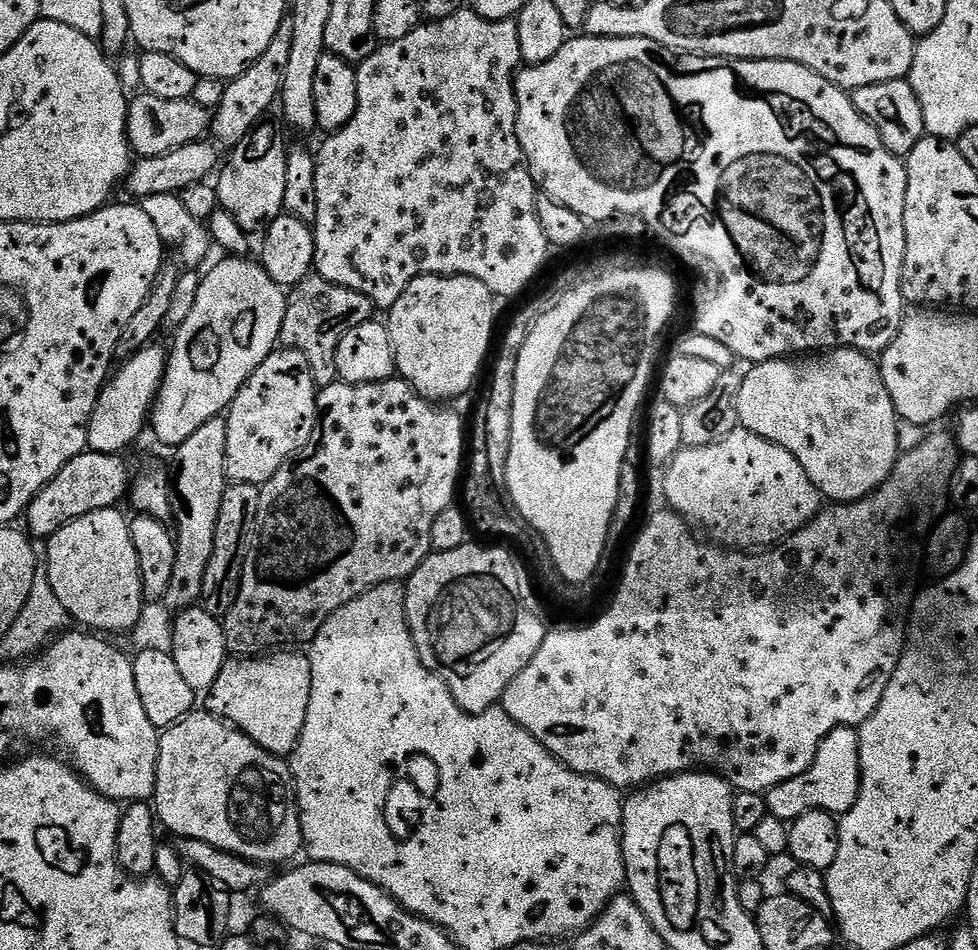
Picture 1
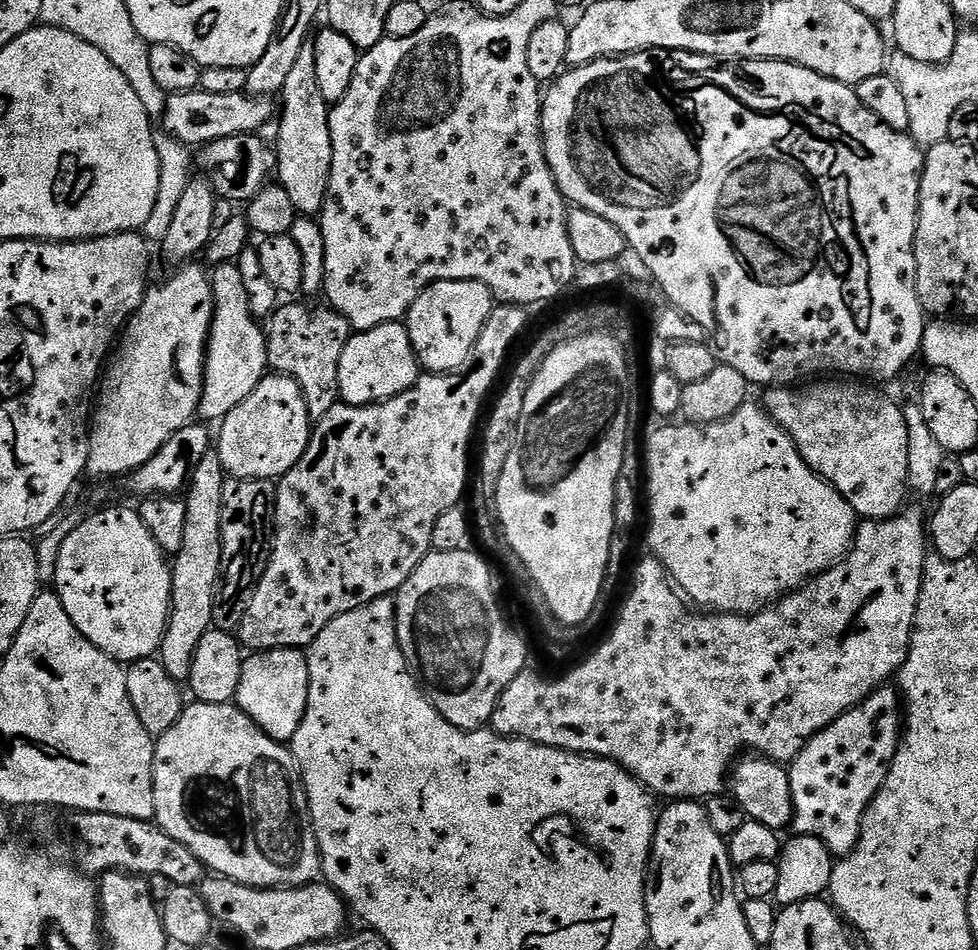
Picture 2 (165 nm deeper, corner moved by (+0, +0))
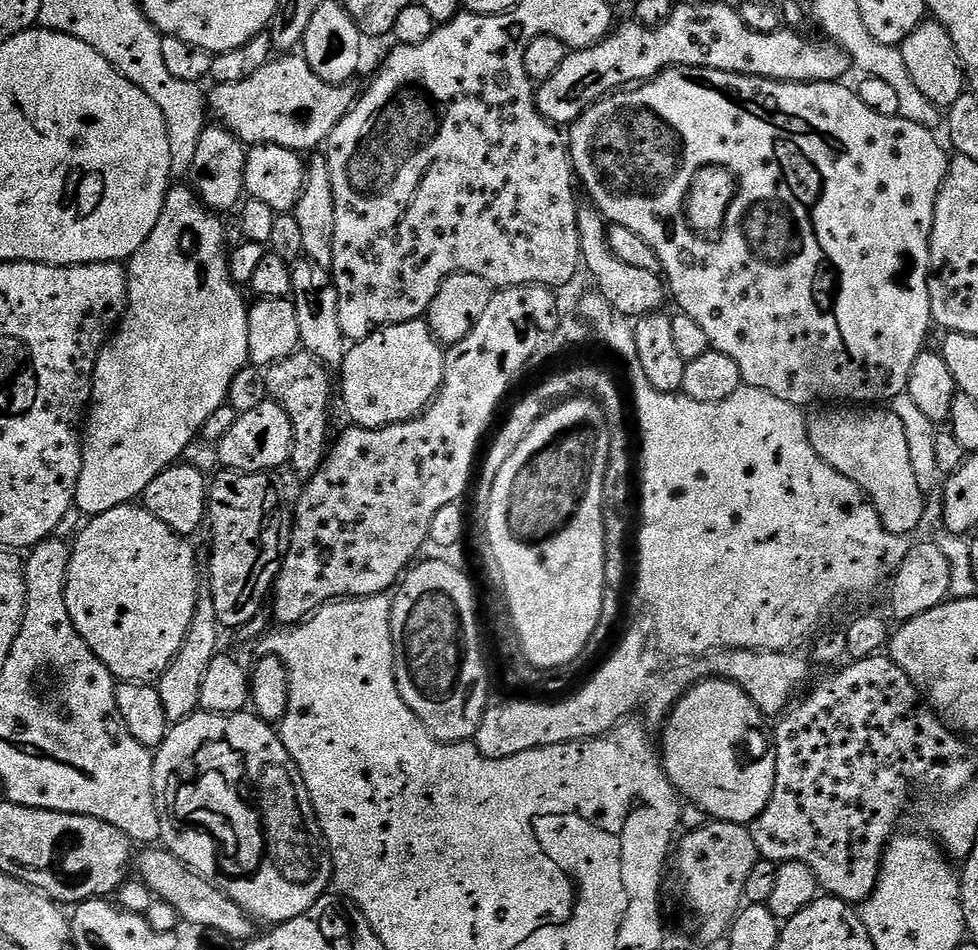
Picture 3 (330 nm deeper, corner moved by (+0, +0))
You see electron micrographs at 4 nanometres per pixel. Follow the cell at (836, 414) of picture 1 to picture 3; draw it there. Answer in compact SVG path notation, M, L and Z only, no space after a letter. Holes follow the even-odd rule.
M832 406L829 408L832 408L829 412L808 420L808 437L814 450L818 450L820 457L830 466L834 466L838 474L846 474L846 478L850 478L854 486L864 491L874 510L878 510L878 518L882 518L882 526L886 526L890 534L911 537L912 532L918 531L920 523L924 520L926 493L918 488L917 479L914 478L909 447L906 444L906 431L900 417L884 406Z

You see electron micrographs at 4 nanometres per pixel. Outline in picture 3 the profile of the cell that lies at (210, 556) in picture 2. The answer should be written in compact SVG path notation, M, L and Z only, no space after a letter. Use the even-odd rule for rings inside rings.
M201 595L200 601L196 603L194 618L190 622L190 630L186 634L178 654L172 659L167 670L158 678L162 710L166 710L169 725L182 722L200 711L202 681L206 679L206 669L210 666L210 662L214 662L214 658L221 651L220 635L222 635L222 629L218 622L218 610L214 610L211 595Z

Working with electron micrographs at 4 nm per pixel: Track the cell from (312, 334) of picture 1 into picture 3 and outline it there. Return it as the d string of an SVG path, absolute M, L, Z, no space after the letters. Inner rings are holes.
M303 350L296 352L289 360L271 364L264 372L269 397L283 406L286 414L290 414L294 430L290 468L304 482L320 469L330 447L328 411L332 408L332 396L334 400L334 376L328 372L331 372L329 365Z

